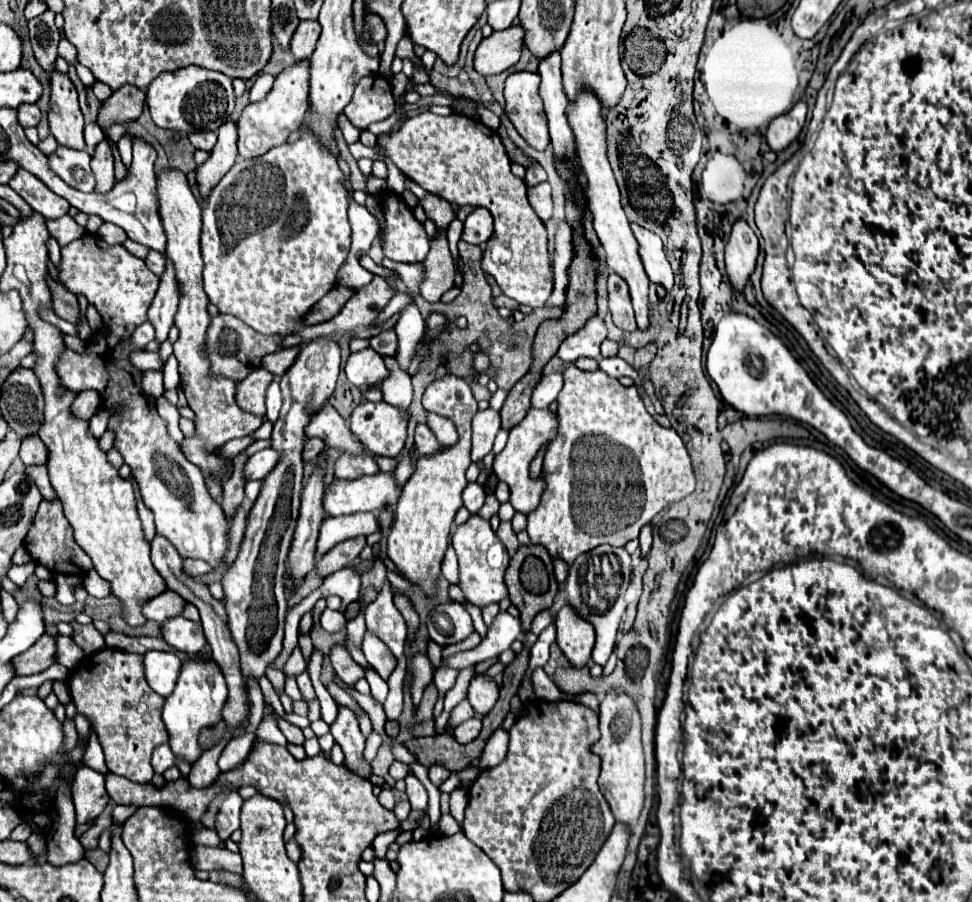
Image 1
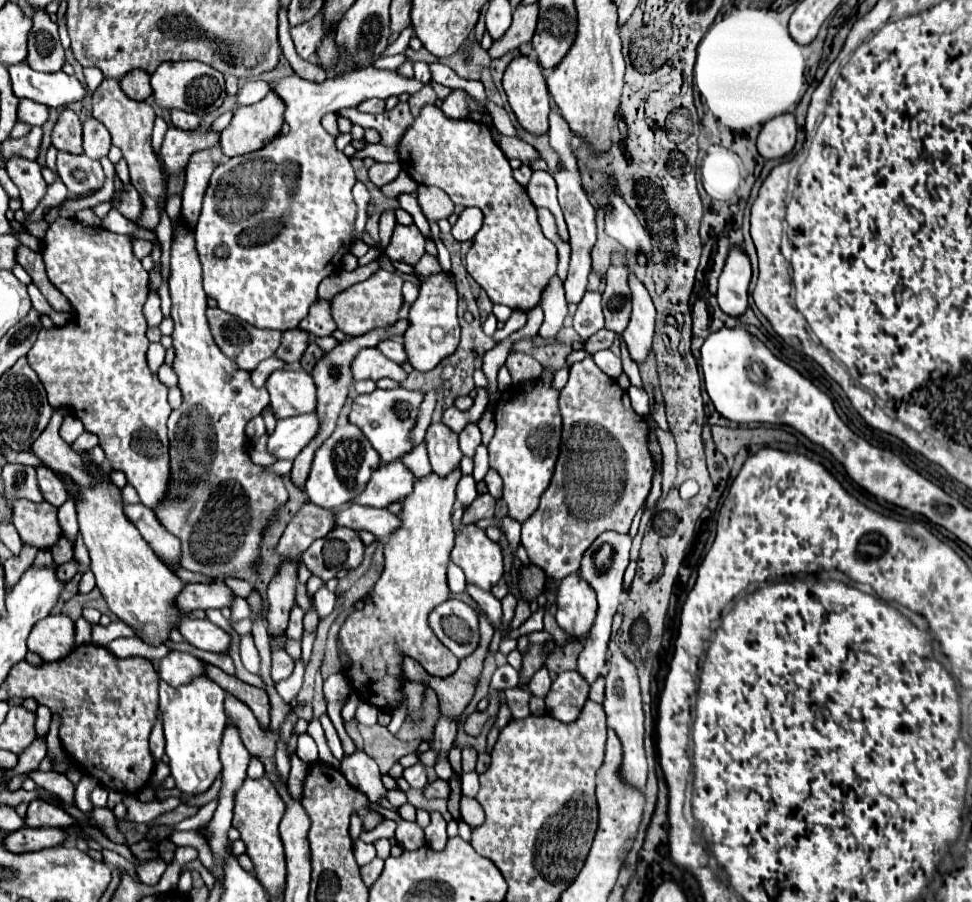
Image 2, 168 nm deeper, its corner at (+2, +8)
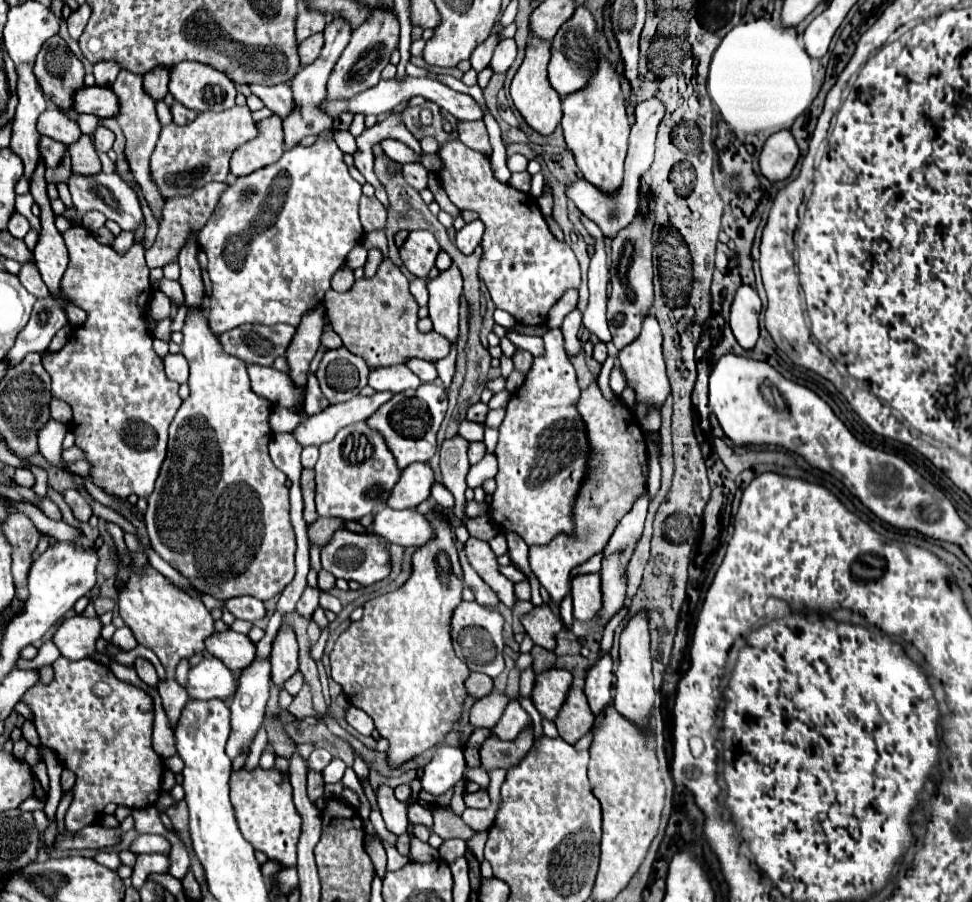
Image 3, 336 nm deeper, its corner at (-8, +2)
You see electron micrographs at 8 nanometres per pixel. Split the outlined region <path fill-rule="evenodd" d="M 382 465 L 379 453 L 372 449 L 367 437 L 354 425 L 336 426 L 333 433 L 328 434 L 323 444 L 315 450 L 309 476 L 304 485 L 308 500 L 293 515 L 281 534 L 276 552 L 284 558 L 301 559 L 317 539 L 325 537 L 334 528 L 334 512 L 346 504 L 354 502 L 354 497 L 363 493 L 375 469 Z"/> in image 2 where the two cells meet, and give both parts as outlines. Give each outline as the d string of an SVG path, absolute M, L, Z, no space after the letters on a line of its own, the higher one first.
M354 425L336 426L333 433L328 434L323 444L315 450L309 476L304 485L308 501L324 509L339 510L346 504L354 502L354 497L363 493L375 469L382 465L379 453L372 449L367 437Z
M306 501L293 515L281 534L276 552L284 558L301 559L317 539L325 537L334 528L334 510L324 509Z

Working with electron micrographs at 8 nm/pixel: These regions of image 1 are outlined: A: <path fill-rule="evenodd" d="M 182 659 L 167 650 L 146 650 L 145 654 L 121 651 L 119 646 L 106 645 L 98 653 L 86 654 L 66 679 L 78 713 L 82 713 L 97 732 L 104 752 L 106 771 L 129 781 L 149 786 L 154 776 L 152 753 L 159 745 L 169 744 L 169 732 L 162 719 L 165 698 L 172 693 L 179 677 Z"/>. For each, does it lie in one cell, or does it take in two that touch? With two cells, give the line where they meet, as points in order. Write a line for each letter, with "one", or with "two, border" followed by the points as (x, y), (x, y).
A: two, border (142, 654), (141, 669), (144, 672), (146, 683), (164, 698)

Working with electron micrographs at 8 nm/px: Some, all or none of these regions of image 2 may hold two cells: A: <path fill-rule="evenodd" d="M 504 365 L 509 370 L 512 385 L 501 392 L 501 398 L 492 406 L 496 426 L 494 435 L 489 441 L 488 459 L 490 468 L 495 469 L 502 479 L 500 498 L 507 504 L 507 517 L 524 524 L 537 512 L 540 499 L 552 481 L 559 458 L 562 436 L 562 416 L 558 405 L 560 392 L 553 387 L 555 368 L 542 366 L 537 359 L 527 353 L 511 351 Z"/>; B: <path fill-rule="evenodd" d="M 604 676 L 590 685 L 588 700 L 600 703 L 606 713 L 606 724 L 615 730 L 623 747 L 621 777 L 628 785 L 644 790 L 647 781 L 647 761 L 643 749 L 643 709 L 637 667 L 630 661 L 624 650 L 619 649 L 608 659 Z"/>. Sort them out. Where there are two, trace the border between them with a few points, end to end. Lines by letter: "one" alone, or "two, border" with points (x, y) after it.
A: two, border (542, 366), (538, 375), (531, 380), (512, 384)
B: two, border (604, 676), (603, 690), (603, 703)

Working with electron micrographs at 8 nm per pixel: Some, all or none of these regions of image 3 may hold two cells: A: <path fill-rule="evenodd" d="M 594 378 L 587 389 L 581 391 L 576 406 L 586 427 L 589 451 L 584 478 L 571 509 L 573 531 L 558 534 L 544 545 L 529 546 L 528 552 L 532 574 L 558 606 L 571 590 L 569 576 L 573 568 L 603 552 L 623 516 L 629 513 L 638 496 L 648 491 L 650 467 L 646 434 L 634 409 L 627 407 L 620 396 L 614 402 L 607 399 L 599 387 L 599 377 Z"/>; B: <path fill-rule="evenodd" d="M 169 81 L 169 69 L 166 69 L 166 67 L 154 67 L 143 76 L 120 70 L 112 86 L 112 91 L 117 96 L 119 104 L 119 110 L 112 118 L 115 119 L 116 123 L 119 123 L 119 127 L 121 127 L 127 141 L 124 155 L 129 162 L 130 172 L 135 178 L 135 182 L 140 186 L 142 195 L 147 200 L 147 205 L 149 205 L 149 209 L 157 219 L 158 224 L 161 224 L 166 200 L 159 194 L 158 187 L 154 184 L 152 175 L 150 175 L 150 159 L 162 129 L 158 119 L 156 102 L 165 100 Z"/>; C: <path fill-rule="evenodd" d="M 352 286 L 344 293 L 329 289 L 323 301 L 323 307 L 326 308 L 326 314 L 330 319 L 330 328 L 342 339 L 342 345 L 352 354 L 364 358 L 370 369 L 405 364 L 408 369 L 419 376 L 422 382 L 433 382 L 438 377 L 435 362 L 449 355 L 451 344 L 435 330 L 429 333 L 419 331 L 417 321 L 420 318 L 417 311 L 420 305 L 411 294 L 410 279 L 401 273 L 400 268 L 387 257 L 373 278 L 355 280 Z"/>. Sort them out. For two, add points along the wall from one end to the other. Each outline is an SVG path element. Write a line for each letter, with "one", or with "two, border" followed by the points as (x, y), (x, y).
A: one
B: two, border (142, 76), (141, 84), (143, 89), (156, 101)
C: two, border (403, 363), (409, 357), (424, 358), (434, 363)

